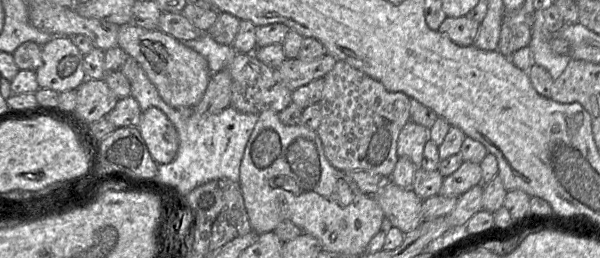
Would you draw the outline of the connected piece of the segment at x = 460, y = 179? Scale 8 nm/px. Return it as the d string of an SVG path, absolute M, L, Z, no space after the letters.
M463 161L462 165L454 173L444 178L438 195L459 198L466 191L481 183L480 164Z

